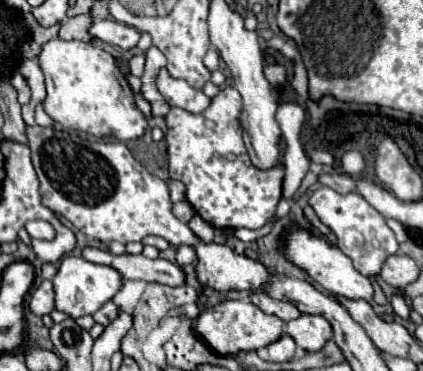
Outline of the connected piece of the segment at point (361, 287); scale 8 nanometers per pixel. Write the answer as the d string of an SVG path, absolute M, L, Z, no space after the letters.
M289 227L283 233L283 239L287 243L285 247L285 255L289 261L293 261L297 267L305 269L325 291L331 291L333 295L341 295L347 299L365 299L369 303L373 303L373 287L369 277L363 277L351 263L351 259L339 251L339 247L329 245L327 239L323 237L315 237L309 231L297 231L293 227Z

